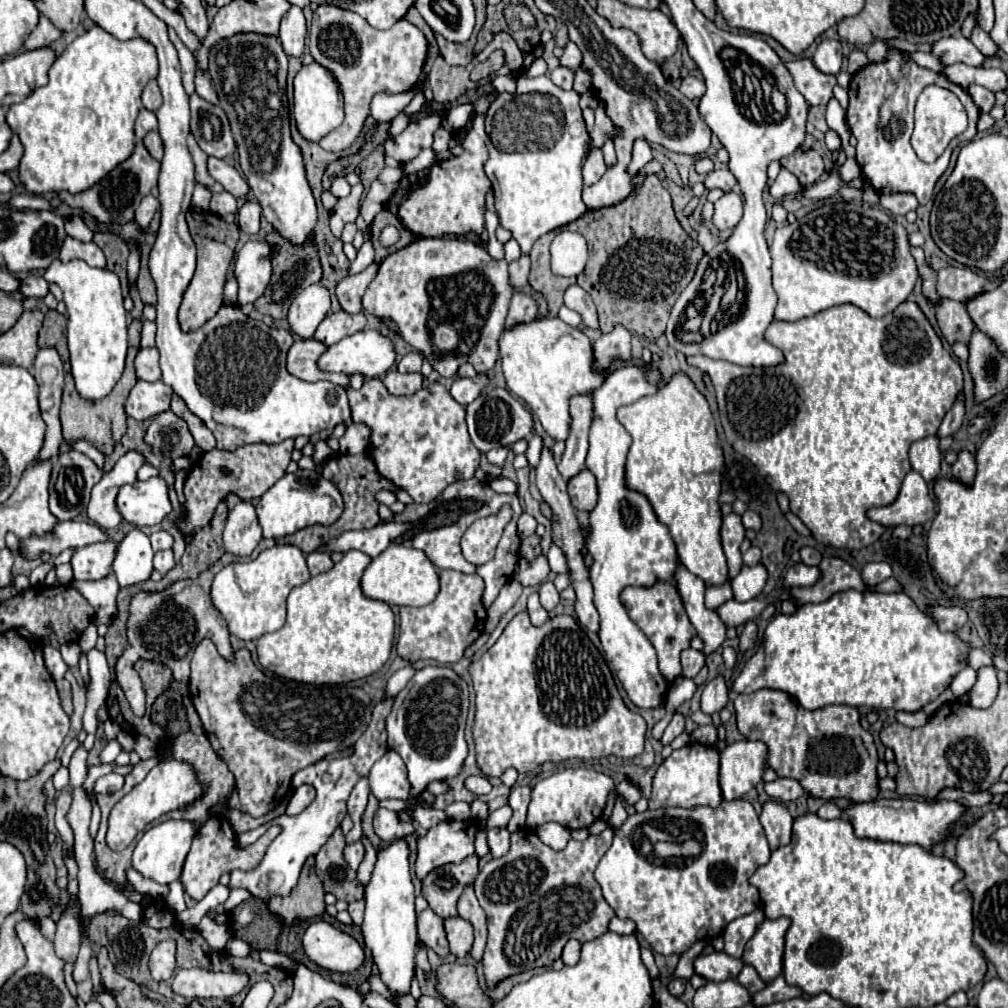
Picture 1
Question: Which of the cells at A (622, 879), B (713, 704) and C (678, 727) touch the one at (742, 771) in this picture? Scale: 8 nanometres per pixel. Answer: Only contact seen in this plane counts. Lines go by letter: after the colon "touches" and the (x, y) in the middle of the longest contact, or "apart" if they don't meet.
A: touches (734, 800)
B: apart
C: apart

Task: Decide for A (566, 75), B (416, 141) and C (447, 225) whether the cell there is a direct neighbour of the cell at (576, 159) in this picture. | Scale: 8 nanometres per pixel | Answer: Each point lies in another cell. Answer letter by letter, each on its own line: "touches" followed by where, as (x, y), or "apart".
A: touches (557, 84)
B: apart
C: touches (486, 173)

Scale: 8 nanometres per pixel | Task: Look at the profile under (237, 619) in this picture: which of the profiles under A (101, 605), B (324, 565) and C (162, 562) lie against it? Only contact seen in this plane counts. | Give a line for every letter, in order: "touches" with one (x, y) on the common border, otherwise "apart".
A: apart
B: touches (307, 566)
C: apart

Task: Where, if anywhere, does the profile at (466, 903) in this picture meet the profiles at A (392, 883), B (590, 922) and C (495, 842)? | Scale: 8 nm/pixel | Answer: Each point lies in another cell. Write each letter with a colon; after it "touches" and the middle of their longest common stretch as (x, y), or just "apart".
A: apart
B: touches (485, 919)
C: apart

